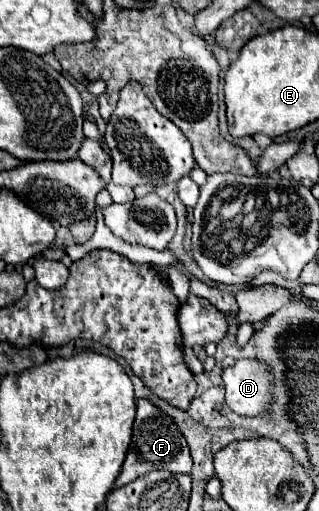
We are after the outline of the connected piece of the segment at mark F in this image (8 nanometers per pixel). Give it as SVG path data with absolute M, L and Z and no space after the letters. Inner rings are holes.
M138 399L138 413L134 421L134 431L132 431L132 443L128 447L122 471L116 479L116 487L124 487L138 479L140 475L154 471L154 469L168 469L172 473L190 473L192 469L192 457L188 443L176 423L168 419L150 399Z

